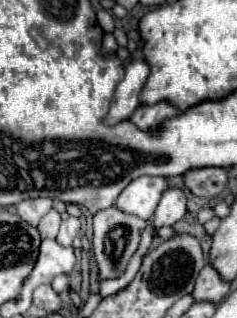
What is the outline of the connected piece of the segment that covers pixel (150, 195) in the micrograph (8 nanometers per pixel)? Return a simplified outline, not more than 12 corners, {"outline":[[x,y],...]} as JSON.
{"outline":[[164,177],[134,179],[116,207],[150,219],[168,187]]}

